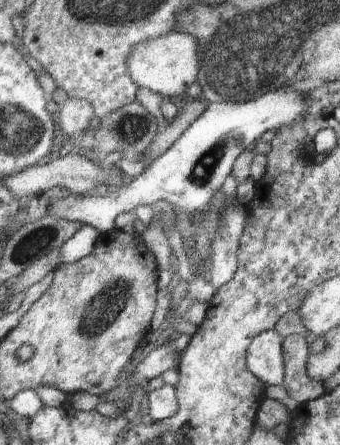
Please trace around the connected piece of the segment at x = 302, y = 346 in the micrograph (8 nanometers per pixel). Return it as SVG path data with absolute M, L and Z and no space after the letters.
M291 335L280 339L284 375L282 386L285 393L298 403L316 399L324 393L321 382L309 379L306 373L308 345L304 337Z

